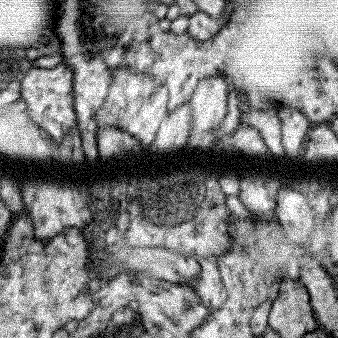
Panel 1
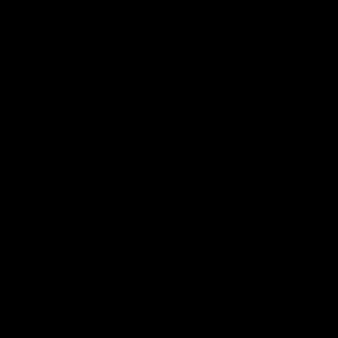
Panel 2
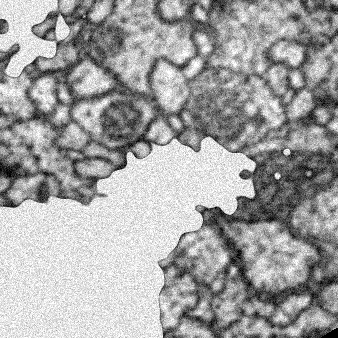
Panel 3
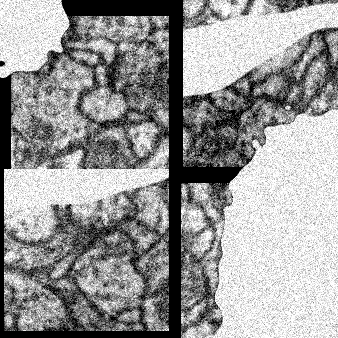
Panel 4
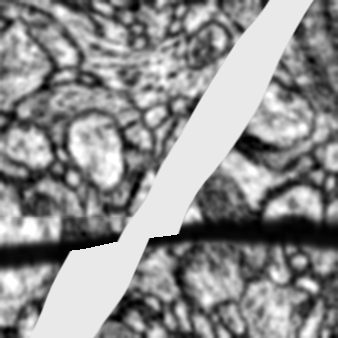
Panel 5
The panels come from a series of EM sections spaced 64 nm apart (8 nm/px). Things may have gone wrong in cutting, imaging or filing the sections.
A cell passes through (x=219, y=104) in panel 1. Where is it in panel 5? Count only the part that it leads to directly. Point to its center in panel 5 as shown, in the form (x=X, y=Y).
(x=155, y=116)

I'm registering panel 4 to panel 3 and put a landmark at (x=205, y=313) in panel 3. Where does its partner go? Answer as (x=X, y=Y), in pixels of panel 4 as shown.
(x=149, y=238)

